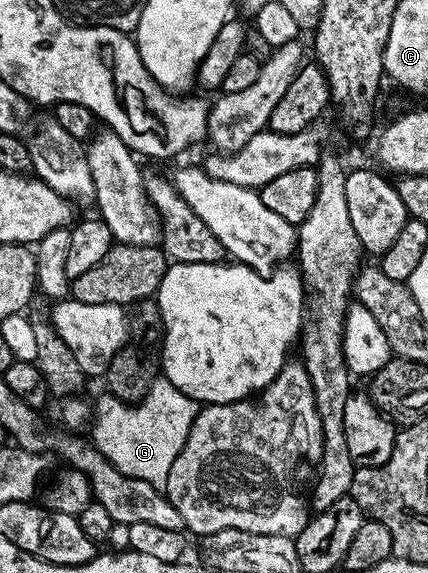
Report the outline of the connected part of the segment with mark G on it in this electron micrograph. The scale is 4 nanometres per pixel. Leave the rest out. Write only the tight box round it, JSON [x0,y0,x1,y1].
[90,379,200,489]

